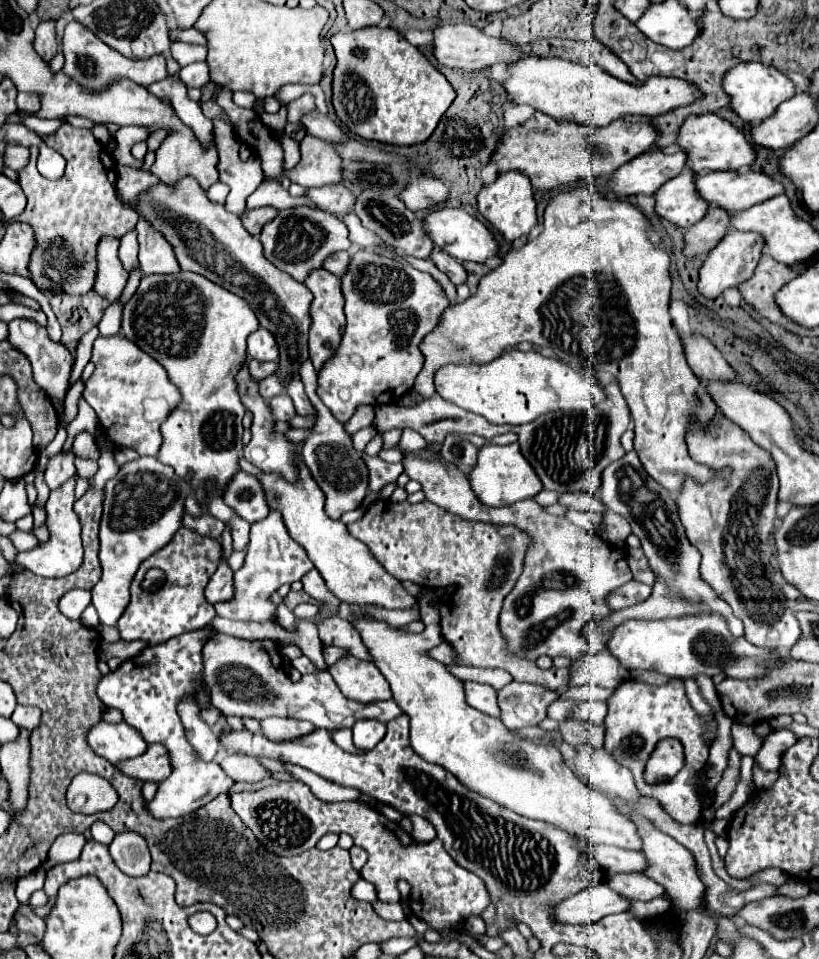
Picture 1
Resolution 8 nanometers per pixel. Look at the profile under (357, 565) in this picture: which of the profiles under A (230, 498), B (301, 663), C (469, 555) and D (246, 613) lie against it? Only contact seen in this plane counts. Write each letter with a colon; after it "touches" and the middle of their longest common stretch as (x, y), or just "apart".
A: touches (261, 483)
B: apart
C: touches (372, 554)
D: touches (292, 537)

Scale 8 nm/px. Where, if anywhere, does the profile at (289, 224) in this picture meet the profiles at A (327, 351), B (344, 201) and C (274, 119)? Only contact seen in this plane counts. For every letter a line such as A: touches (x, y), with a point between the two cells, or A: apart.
A: touches (310, 272)
B: touches (329, 212)
C: apart

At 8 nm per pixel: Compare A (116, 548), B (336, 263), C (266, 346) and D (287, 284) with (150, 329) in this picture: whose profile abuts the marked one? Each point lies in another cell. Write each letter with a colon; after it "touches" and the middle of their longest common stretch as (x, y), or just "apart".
A: touches (176, 472)
B: apart
C: touches (246, 341)
D: touches (226, 290)

